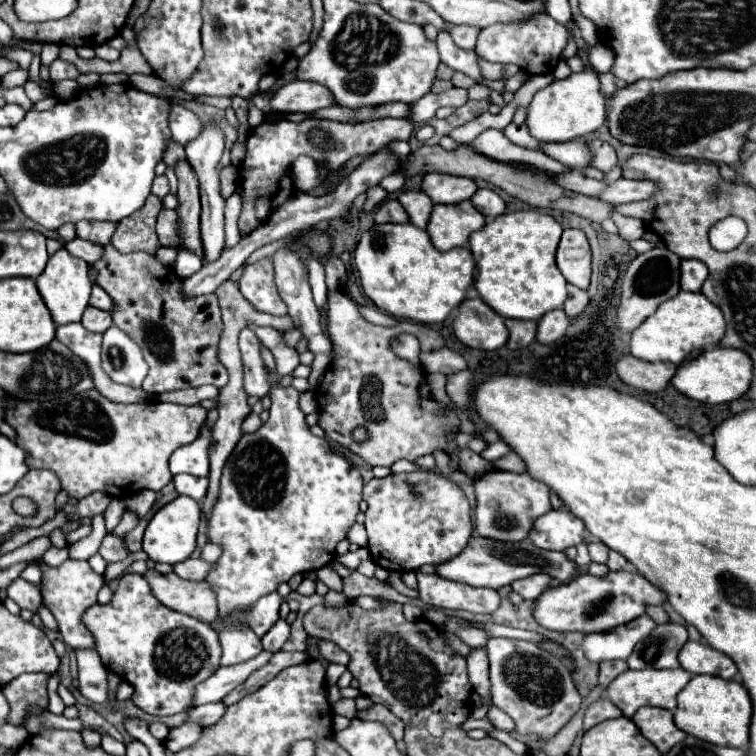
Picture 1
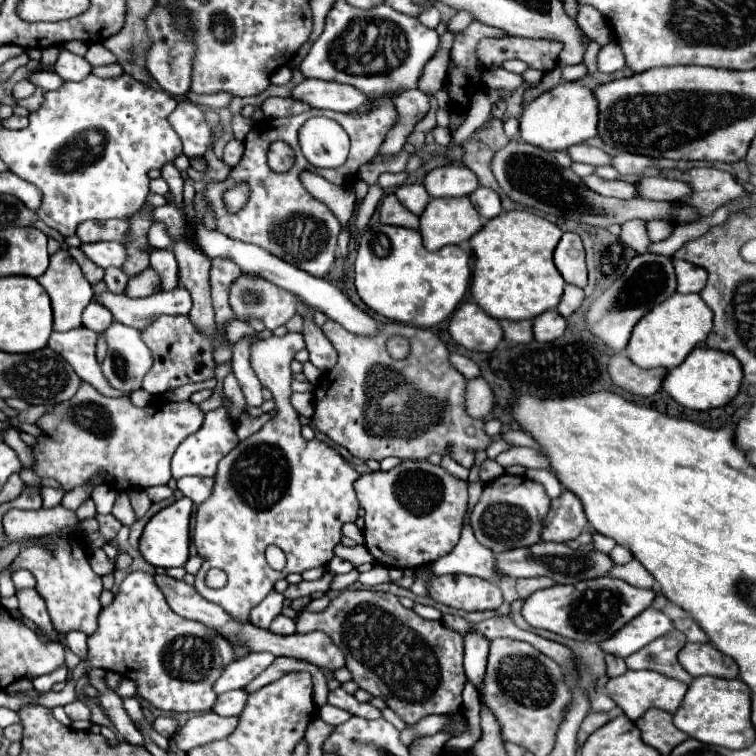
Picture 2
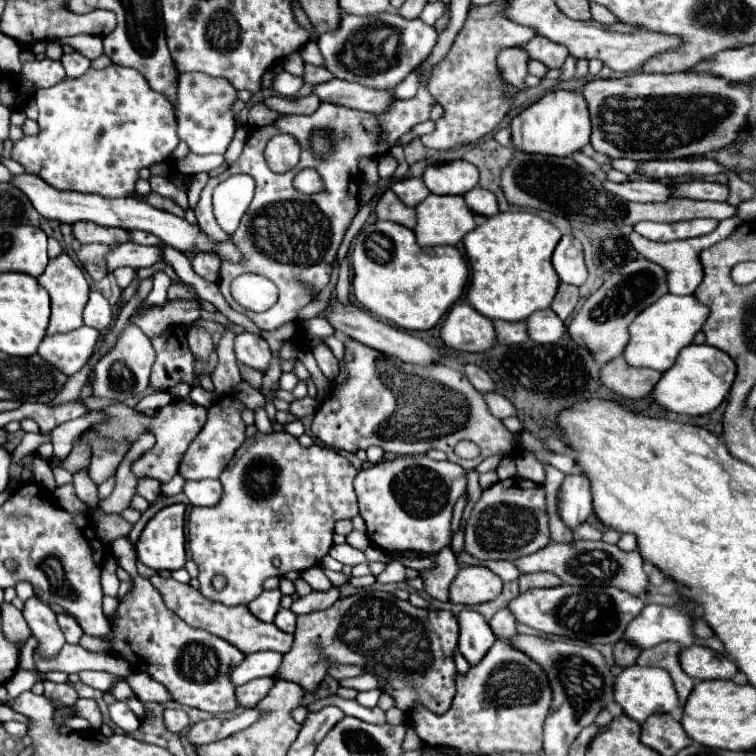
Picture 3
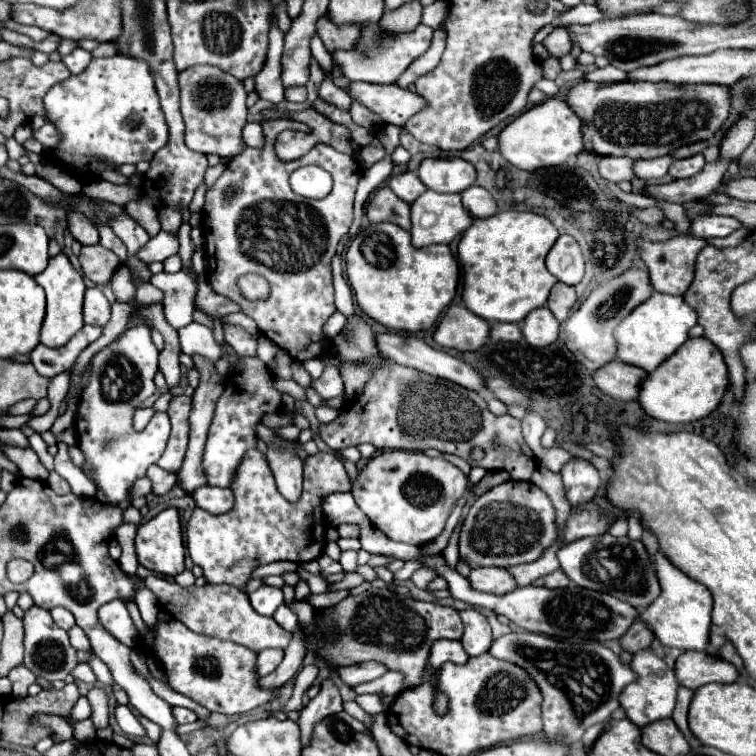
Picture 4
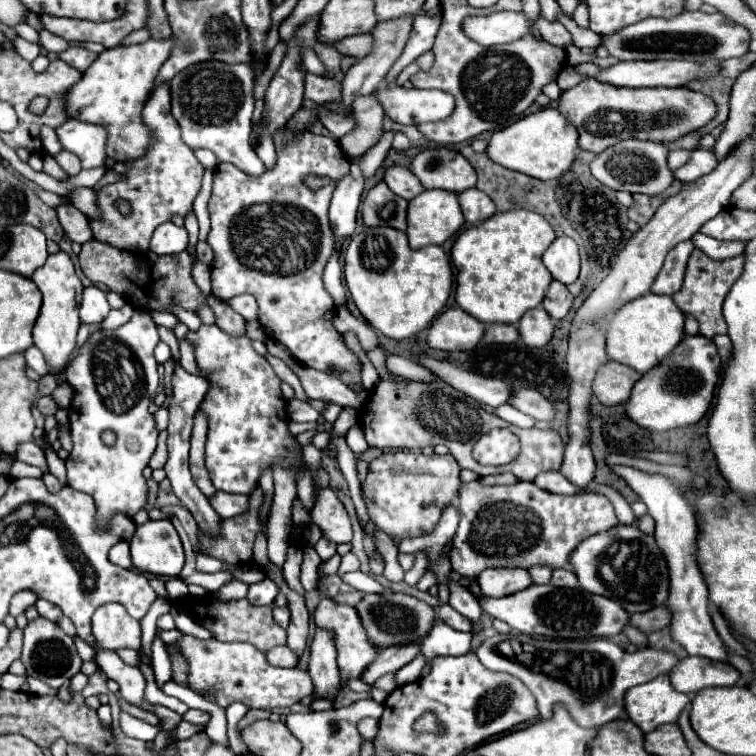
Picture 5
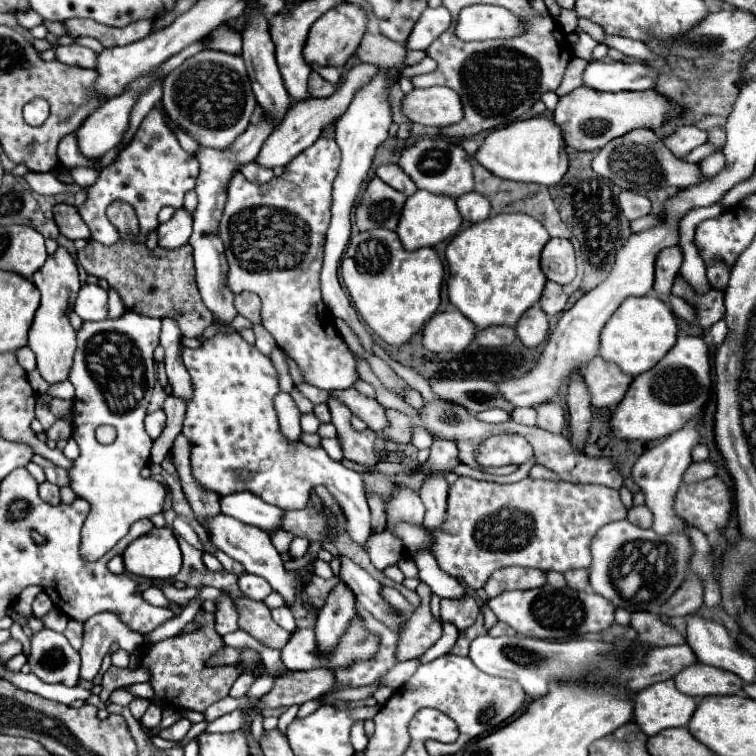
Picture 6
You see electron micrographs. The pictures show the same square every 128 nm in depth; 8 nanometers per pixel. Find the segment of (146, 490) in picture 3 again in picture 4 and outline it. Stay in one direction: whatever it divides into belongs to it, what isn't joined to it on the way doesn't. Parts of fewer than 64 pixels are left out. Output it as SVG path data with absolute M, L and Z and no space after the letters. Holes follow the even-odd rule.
M156 464L152 468L148 468L146 476L152 480L152 494L162 496L166 492L172 490L172 486L176 484L176 474L172 472L164 472L162 468L158 468Z

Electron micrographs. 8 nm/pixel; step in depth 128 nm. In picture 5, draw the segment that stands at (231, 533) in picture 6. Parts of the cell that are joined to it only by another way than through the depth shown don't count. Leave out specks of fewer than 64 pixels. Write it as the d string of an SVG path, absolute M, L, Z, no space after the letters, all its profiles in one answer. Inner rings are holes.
M150 312L150 314L152 314L152 320L156 324L166 326L166 328L174 328L176 322L178 322L178 318L174 314L170 314L170 312ZM178 364L174 378L172 378L172 386L174 386L174 394L170 400L170 424L168 424L168 462L164 466L168 480L172 482L174 494L180 498L180 502L192 512L194 520L198 522L200 528L204 528L206 532L216 532L220 526L220 516L216 516L216 512L212 510L208 498L196 488L190 468L188 468L188 450L190 450L190 432L192 432L192 418L200 406L200 400L204 400L204 392L208 390L208 382L200 376L192 376L188 372L182 370L182 366ZM268 564L270 570L270 578L278 584L280 592L284 592L288 596L290 602L290 612L292 612L292 620L288 626L288 642L286 646L292 648L292 652L296 652L298 656L302 656L302 652L306 650L308 644L308 610L304 604L304 598L300 594L296 594L294 590L290 590L282 578L282 570L278 570L274 564Z

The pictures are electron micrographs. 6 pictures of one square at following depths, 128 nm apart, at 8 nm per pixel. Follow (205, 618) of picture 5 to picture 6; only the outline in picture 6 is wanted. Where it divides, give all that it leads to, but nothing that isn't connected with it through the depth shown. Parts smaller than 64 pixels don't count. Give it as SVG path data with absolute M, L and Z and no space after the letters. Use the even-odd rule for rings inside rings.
M234 598L236 610L238 610L238 620L240 620L240 630L248 632L252 638L262 642L268 648L282 648L288 640L290 634L280 628L272 616L270 608L264 602L254 602L248 598Z

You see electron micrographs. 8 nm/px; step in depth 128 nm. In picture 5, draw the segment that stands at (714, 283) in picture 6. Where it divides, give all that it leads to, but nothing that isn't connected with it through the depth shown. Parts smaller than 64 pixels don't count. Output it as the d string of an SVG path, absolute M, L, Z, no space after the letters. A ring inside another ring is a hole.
M696 232L696 236L692 236L692 242L694 242L696 248L706 252L714 260L724 260L724 258L738 256L746 248L746 242L718 242L714 238L704 236L702 232Z

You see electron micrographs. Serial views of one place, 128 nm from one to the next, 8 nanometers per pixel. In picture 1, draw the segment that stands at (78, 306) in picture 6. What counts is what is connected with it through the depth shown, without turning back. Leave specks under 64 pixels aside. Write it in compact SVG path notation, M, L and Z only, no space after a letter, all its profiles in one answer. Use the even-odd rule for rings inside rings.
M88 306L88 308L84 310L82 324L84 324L84 328L90 330L90 332L104 334L104 332L112 326L112 316L110 316L110 312L104 312L104 310L98 310L98 308Z

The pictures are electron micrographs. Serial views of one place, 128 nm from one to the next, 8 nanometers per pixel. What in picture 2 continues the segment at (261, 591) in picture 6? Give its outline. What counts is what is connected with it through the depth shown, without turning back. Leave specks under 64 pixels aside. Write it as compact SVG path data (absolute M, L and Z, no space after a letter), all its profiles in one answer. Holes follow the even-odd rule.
M272 590L250 614L252 624L258 628L268 628L270 622L282 612L282 602L284 602L284 594Z

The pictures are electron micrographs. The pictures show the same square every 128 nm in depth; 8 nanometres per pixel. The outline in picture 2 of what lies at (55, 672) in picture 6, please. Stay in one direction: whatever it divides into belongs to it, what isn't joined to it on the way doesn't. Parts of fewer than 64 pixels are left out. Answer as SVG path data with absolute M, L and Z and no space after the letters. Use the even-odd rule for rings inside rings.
M28 588L28 590L16 590L16 598L20 602L20 612L30 618L40 630L44 630L50 638L58 638L56 636L56 630L54 630L54 624L48 616L48 608L42 600L42 596L34 590L34 588Z

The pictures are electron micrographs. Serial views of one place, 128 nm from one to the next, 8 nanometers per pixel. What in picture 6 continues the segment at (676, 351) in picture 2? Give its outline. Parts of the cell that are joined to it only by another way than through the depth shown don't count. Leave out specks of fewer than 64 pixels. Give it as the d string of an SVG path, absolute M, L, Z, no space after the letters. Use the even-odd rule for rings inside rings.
M658 296L644 298L628 298L620 304L620 308L606 322L600 336L600 356L608 362L616 362L622 372L630 376L638 376L652 366L656 366L662 356L676 344L678 322L672 310Z

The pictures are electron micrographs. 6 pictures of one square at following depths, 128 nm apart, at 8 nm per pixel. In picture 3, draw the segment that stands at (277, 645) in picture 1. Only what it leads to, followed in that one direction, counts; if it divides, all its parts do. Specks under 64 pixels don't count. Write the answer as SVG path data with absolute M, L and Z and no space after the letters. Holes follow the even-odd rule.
M282 608L282 610L276 614L274 624L276 624L280 630L292 634L294 628L296 628L296 614L294 614L292 610L284 610L284 608Z

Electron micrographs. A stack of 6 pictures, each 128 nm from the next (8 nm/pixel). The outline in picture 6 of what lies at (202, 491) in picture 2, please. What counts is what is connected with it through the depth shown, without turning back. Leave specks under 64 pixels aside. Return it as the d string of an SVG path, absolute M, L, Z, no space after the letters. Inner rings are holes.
M250 492L222 496L220 508L222 508L222 514L232 516L244 524L262 528L266 532L274 528L282 528L282 510L272 504L266 504L258 496L252 496Z

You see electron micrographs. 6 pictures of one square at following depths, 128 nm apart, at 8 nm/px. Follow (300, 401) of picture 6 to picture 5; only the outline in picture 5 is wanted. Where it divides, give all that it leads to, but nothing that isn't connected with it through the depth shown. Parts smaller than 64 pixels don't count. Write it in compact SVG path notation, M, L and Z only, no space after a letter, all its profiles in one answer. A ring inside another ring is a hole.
M266 356L266 360L270 362L270 366L274 368L274 372L280 376L280 380L282 382L286 382L286 384L290 384L292 388L294 388L294 392L296 392L296 398L298 400L302 400L302 402L306 402L308 398L306 398L306 394L304 394L304 390L302 390L302 386L300 386L300 380L298 380L298 376L280 360L280 358L276 358L276 356Z

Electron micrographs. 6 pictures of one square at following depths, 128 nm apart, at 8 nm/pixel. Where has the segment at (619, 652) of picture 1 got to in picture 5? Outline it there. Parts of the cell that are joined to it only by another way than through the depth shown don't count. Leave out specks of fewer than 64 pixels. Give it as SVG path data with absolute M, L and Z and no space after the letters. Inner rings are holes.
M622 464L610 466L610 470L626 480L626 484L648 506L648 514L656 520L656 534L654 534L656 544L658 544L660 552L664 552L664 558L668 560L668 572L670 572L670 594L668 594L668 600L664 606L668 608L668 612L672 612L672 620L670 620L672 640L678 642L680 646L684 646L690 656L704 656L710 660L726 662L724 644L722 644L718 632L714 630L714 624L710 618L708 588L696 566L698 526L694 520L690 502L680 494L680 488L666 476L646 474L632 466L622 466Z

